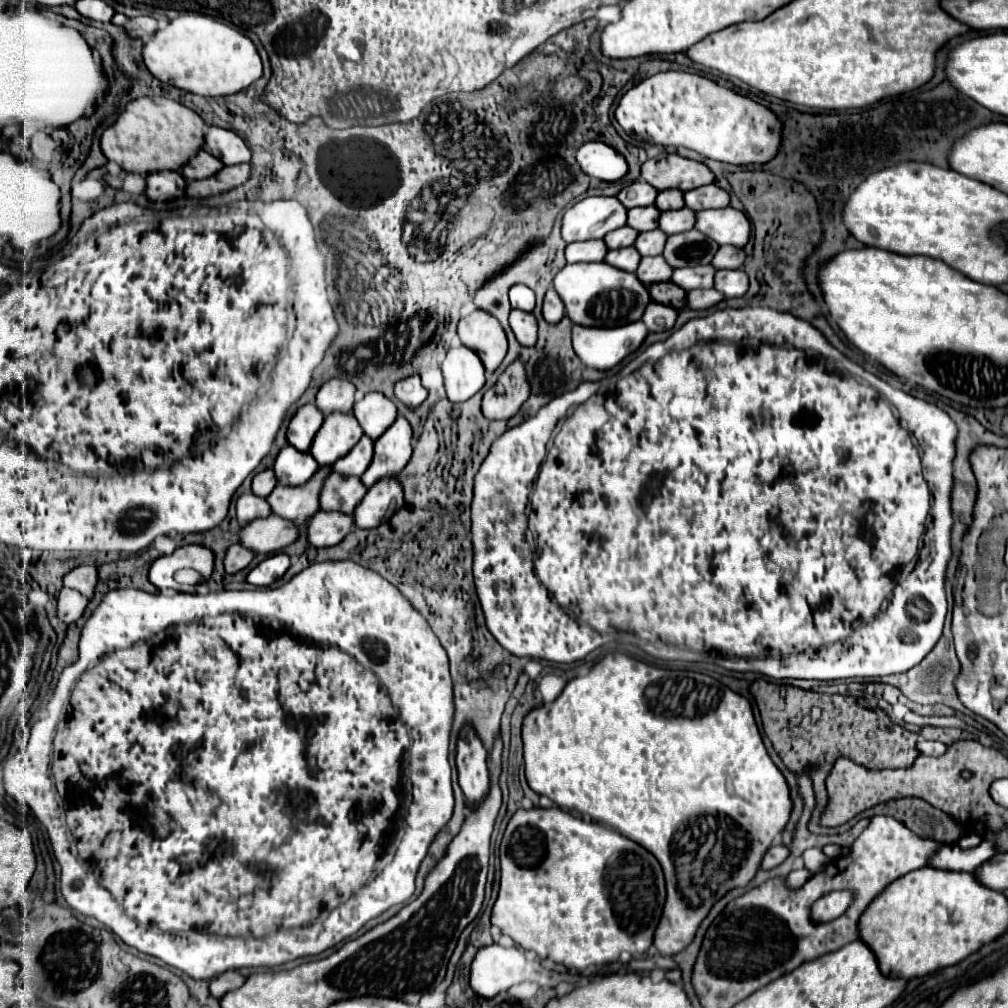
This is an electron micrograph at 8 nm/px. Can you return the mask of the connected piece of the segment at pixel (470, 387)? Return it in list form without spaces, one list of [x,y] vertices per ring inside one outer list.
[[[455,345],[447,351],[441,363],[445,377],[447,399],[453,403],[463,403],[471,399],[485,385],[485,369],[481,359],[465,345]]]

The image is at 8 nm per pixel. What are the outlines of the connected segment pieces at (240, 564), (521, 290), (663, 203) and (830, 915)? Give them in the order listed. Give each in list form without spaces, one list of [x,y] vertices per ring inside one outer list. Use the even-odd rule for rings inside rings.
[[[233,545],[233,547],[229,547],[229,551],[227,551],[227,555],[225,555],[225,571],[227,571],[227,573],[237,573],[237,571],[241,571],[241,569],[245,569],[245,567],[251,563],[253,557],[255,557],[255,553],[249,551],[249,549],[243,547],[243,545]]]
[[[513,285],[509,291],[511,307],[521,311],[533,311],[535,307],[535,293],[527,285]]]
[[[665,189],[657,195],[655,201],[659,211],[669,211],[669,209],[683,209],[685,201],[683,201],[683,191],[679,189]]]
[[[831,891],[827,895],[823,895],[821,899],[817,899],[811,907],[811,919],[815,923],[825,923],[825,921],[833,921],[837,917],[841,917],[845,913],[845,909],[851,903],[851,893],[847,891]]]

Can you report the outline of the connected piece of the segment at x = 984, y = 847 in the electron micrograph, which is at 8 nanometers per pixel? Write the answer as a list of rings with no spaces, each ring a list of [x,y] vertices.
[[[983,841],[979,847],[961,849],[957,843],[943,845],[929,859],[929,867],[933,869],[953,869],[953,871],[975,871],[983,861],[991,859],[995,847],[991,841]]]

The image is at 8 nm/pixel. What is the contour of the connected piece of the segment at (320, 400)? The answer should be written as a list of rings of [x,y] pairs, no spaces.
[[[329,379],[317,393],[317,407],[323,415],[331,415],[333,411],[351,413],[355,403],[355,385],[347,379]]]

